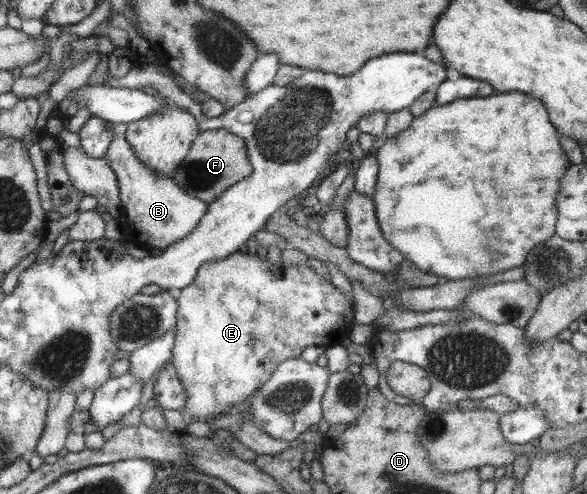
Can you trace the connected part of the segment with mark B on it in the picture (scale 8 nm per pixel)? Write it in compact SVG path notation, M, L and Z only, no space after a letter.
M108 123L108 129L112 131L112 140L104 156L110 170L116 175L116 185L119 188L122 208L122 215L119 217L121 236L129 244L164 251L172 242L178 242L192 232L204 216L207 203L186 194L171 177L156 174L148 166L144 166L126 142L126 127L127 124Z

